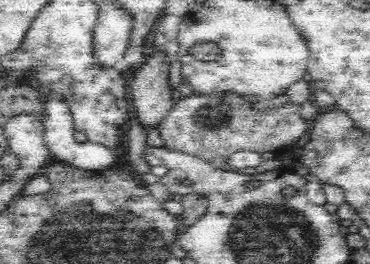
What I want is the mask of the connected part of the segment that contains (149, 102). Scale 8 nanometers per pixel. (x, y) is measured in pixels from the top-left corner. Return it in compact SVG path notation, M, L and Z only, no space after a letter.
M154 50L134 73L130 83L130 95L137 111L136 119L146 130L157 127L169 114L173 104L169 83L170 62L164 50Z

